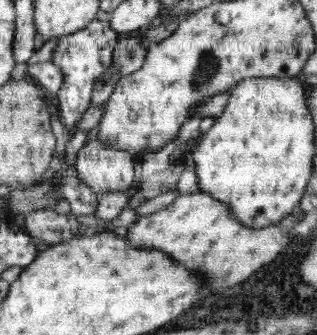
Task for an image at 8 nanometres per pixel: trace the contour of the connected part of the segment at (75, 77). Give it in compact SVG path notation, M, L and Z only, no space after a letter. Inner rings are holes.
M95 18L83 29L56 38L51 62L61 68L63 83L56 93L59 100L61 121L67 129L67 141L76 133L73 125L79 121L87 108L92 105L92 89L95 77L101 76L112 65L113 51L121 35L106 21Z

